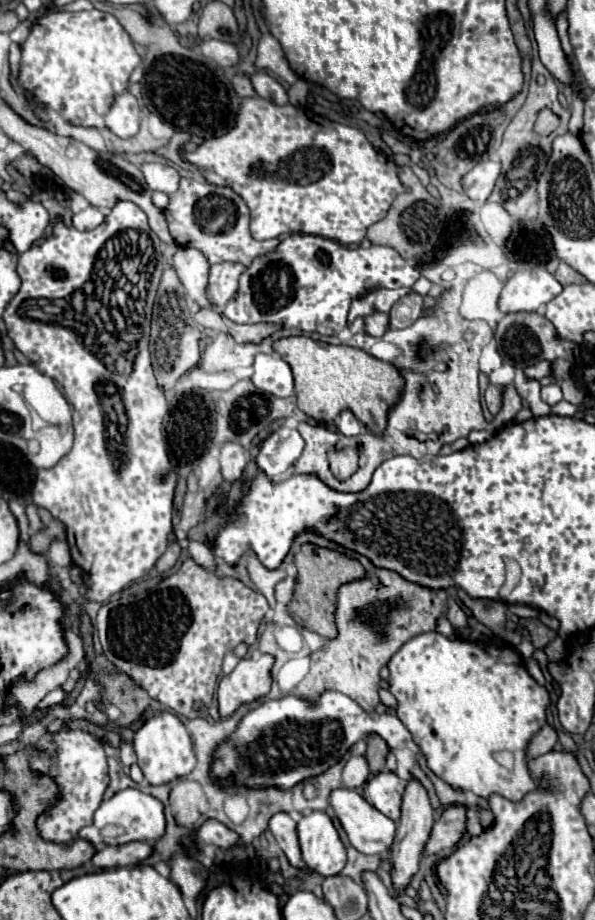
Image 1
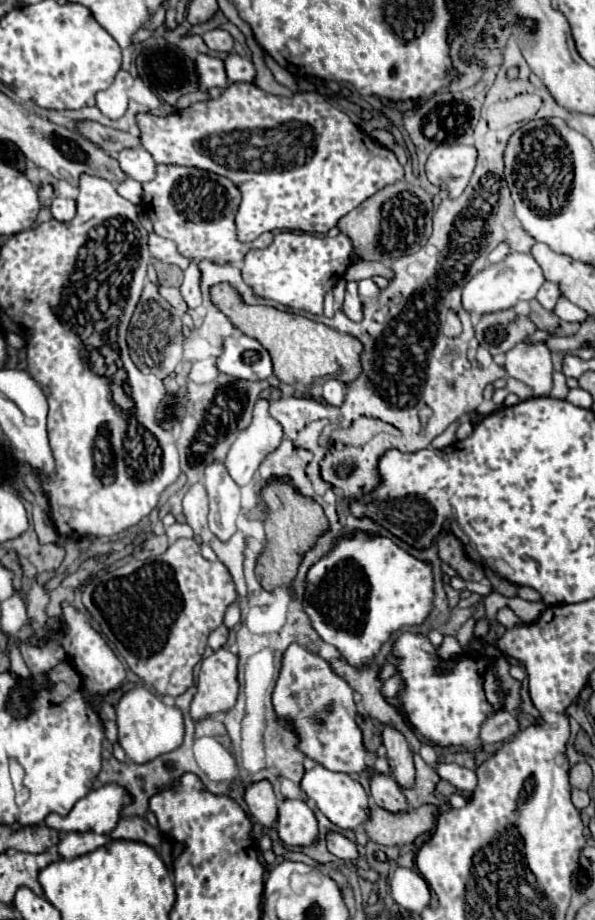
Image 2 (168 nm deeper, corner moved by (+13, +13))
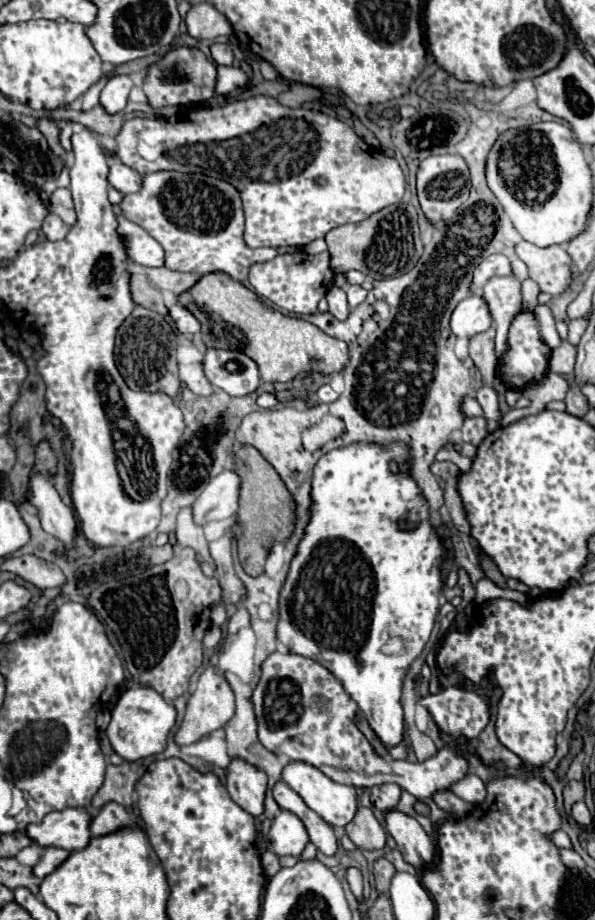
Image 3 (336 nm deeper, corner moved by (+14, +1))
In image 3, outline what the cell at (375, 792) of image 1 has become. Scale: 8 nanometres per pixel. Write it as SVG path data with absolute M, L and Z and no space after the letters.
M388 810L386 830L396 840L398 850L402 852L408 864L422 870L432 862L434 844L430 836L422 830L422 826L410 814L404 814L400 810Z

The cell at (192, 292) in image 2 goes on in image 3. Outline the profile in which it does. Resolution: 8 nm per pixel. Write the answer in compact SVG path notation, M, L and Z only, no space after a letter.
M174 302L174 304L170 306L170 316L172 316L172 320L176 322L176 326L178 326L178 330L180 330L182 334L200 332L200 322L196 320L196 316L194 316L188 308L180 306L178 302Z

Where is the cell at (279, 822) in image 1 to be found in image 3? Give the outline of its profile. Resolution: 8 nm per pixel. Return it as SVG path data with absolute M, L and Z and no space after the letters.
M234 758L226 772L226 790L230 798L254 818L264 814L268 780L262 770L246 764L244 760Z

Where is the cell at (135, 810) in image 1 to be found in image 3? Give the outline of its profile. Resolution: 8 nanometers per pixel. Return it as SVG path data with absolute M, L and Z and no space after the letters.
M68 808L48 814L42 824L28 826L26 834L40 846L58 846L74 852L90 844L92 818L86 808Z

